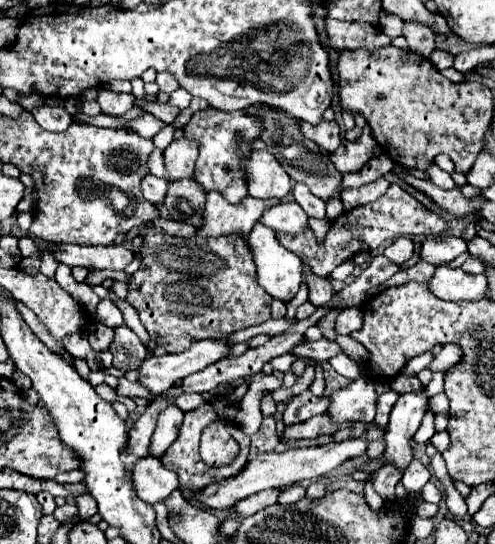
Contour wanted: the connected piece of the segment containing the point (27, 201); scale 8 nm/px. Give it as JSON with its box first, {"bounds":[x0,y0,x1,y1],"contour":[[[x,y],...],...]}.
{"bounds":[16,177,36,213],"contour":[[[20,177],[20,181],[24,183],[24,197],[22,197],[22,201],[18,203],[18,207],[16,207],[16,211],[18,213],[22,213],[22,211],[30,211],[32,207],[34,207],[34,199],[36,199],[36,195],[34,195],[34,185],[32,185],[32,179],[30,177]]]}

